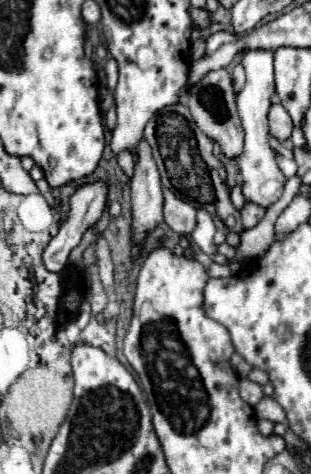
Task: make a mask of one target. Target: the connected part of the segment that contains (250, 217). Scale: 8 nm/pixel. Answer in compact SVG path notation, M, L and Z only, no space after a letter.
M245 204L243 210L241 210L241 222L243 222L243 228L249 230L253 226L257 226L257 222L265 216L265 208L259 208L255 204Z

